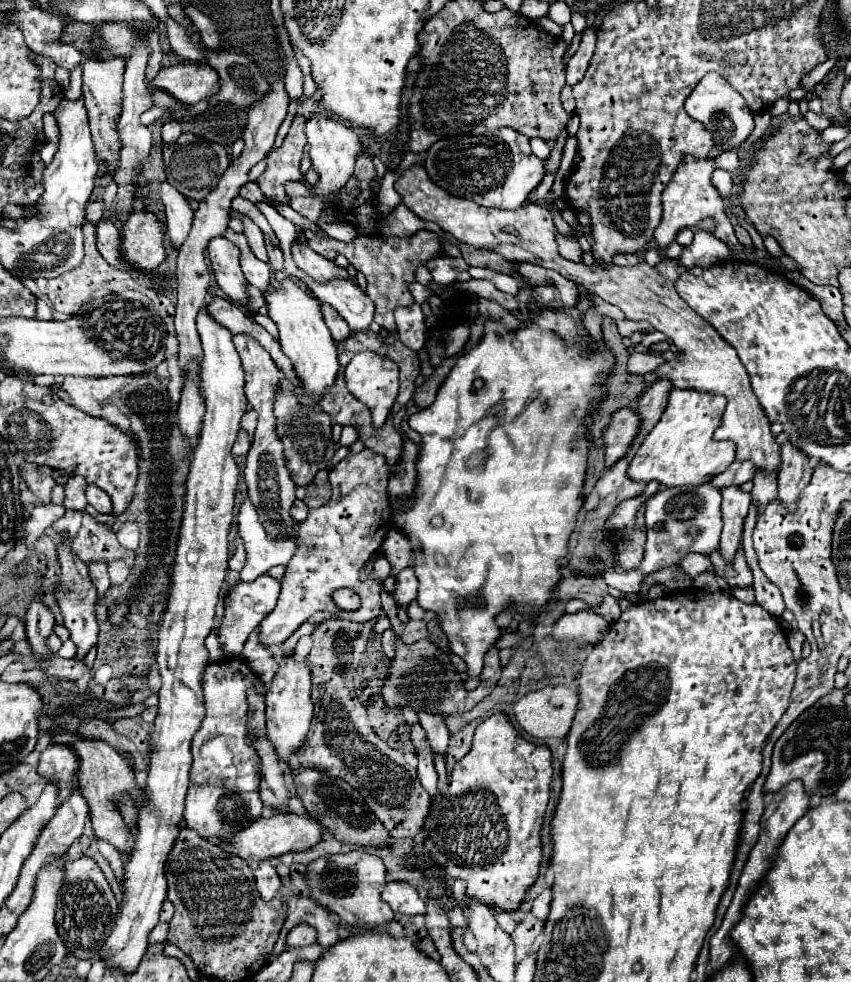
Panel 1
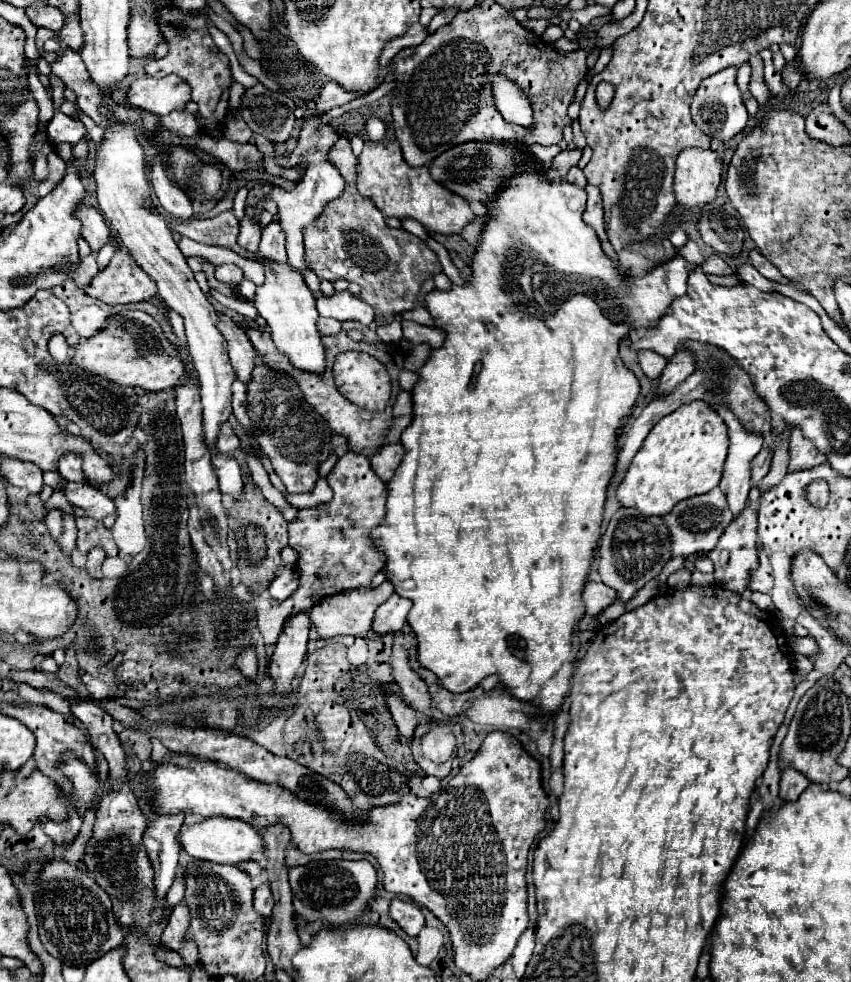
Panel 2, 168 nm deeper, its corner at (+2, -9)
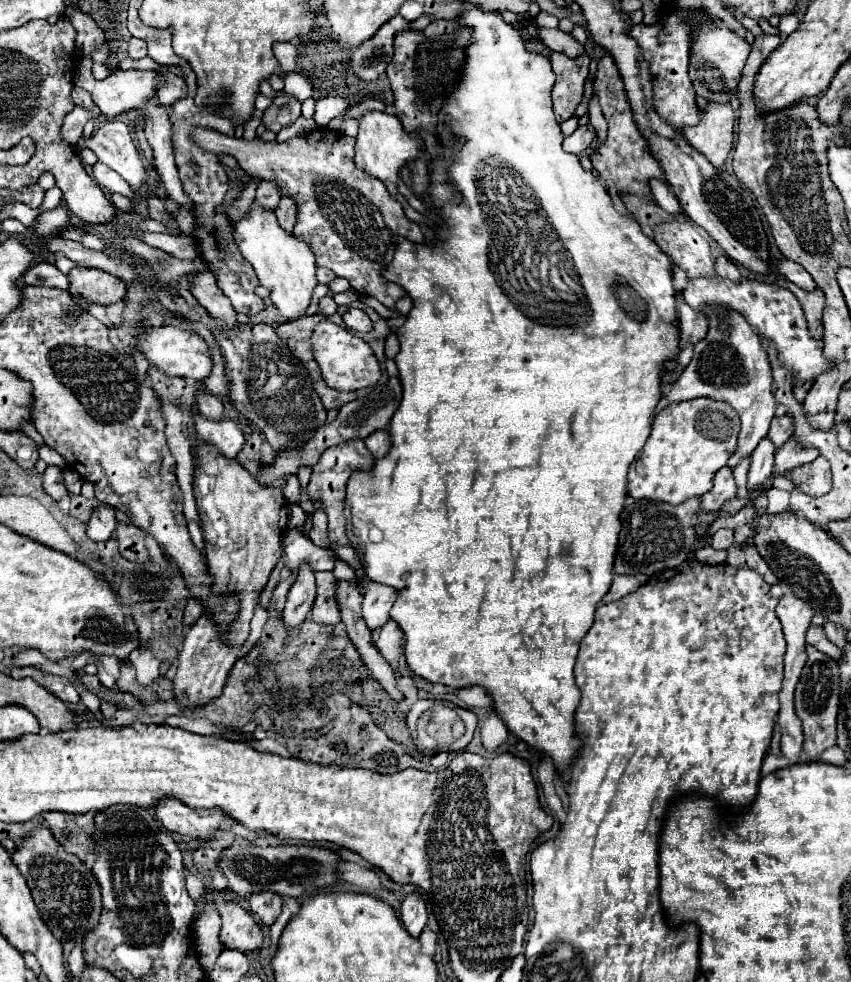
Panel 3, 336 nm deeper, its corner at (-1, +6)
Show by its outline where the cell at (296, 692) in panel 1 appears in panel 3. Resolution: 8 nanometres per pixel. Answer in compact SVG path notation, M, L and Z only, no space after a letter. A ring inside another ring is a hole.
M301 568L297 580L293 582L287 602L283 608L283 624L287 628L297 628L309 618L311 606L315 602L315 578L311 568Z

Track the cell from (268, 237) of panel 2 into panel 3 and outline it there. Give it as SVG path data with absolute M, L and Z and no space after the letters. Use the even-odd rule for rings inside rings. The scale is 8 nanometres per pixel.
M281 198L279 206L275 208L275 216L277 216L277 222L279 226L285 230L285 232L293 232L293 226L295 226L295 204L293 200L285 200Z

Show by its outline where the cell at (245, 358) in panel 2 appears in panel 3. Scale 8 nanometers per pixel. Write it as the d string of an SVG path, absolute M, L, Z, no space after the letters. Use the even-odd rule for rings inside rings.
M201 272L195 274L195 278L191 280L191 288L193 296L201 302L201 306L215 318L223 320L227 326L235 326L237 324L237 312L231 306L229 298L223 296L221 288L215 282L215 276L211 272Z

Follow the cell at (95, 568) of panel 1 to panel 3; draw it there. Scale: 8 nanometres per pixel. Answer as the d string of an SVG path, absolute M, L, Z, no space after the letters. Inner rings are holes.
M101 504L101 508L97 508L97 512L93 512L89 524L87 524L87 536L95 542L107 542L113 534L117 526L115 520L115 512L109 504Z

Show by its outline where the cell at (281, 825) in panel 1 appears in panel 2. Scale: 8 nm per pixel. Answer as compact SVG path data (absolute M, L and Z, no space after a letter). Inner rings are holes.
M210 817L194 825L182 825L178 833L180 847L194 859L200 861L214 861L214 863L226 863L236 865L242 861L248 861L252 853L262 851L264 843L256 827L240 821L240 819L228 819L228 817Z

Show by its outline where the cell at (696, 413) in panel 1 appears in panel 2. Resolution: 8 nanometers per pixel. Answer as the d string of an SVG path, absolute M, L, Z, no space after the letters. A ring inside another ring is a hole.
M692 401L688 405L682 405L672 415L662 417L660 423L656 423L654 429L648 433L644 445L632 459L626 477L618 485L616 499L620 501L622 507L634 507L644 515L666 515L682 499L688 499L694 495L704 495L720 483L728 448L728 427L716 411L710 411L710 407L702 401Z

